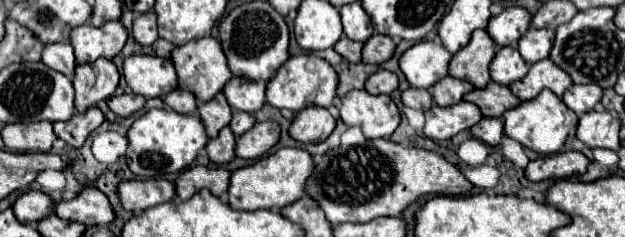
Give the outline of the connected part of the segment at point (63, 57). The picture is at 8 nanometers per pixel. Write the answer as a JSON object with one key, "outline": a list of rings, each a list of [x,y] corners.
{"outline":[[[57,42],[57,44],[49,44],[43,50],[43,64],[47,64],[49,68],[73,78],[75,72],[75,56],[73,56],[73,48],[69,42]]]}

